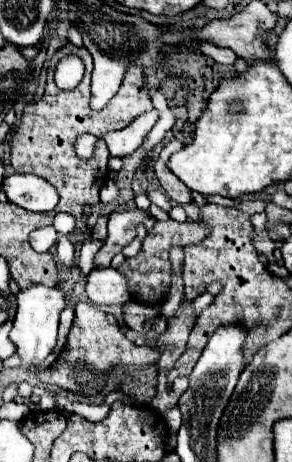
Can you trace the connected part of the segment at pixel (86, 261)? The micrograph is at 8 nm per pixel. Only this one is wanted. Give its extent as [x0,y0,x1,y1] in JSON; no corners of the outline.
[79,240,105,274]

